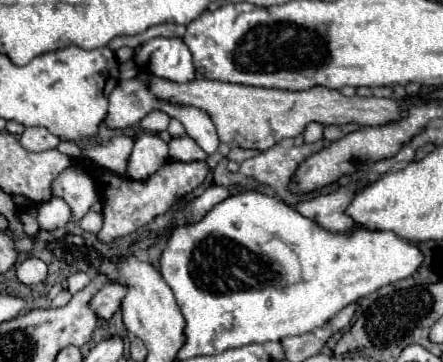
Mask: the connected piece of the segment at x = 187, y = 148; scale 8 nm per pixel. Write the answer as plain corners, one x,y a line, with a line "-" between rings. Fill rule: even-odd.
186,134
173,137
168,146
169,157
174,161
190,163
190,161
204,161
206,159
206,153

